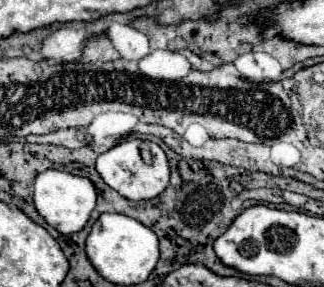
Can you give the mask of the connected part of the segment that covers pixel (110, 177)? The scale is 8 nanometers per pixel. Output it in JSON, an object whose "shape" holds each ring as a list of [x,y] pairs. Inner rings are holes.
{"shape":[[[124,141],[110,151],[102,153],[96,161],[96,171],[100,177],[122,197],[130,201],[142,201],[142,199],[154,199],[158,197],[170,183],[170,165],[164,149],[154,141]]]}

